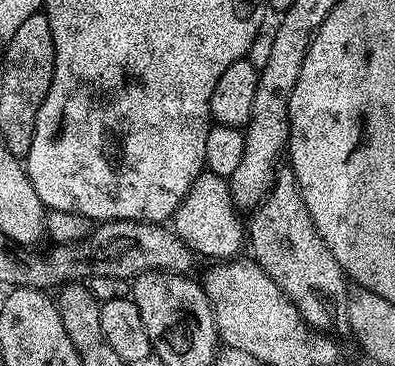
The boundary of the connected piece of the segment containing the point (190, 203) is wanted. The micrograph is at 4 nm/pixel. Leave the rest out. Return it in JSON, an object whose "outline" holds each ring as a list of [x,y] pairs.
{"outline":[[[203,170],[202,175],[192,181],[192,189],[188,189],[184,201],[180,201],[172,229],[195,256],[207,255],[210,261],[230,261],[244,247],[244,219],[238,214],[240,211],[230,192],[229,182],[223,176]]]}

